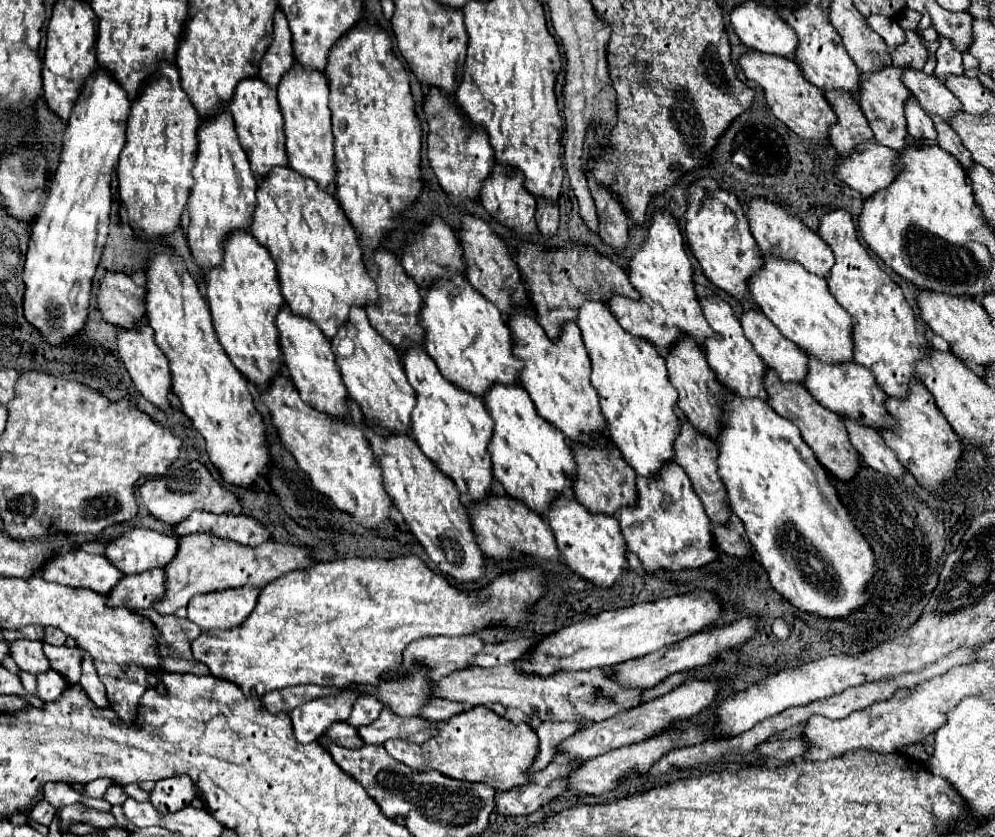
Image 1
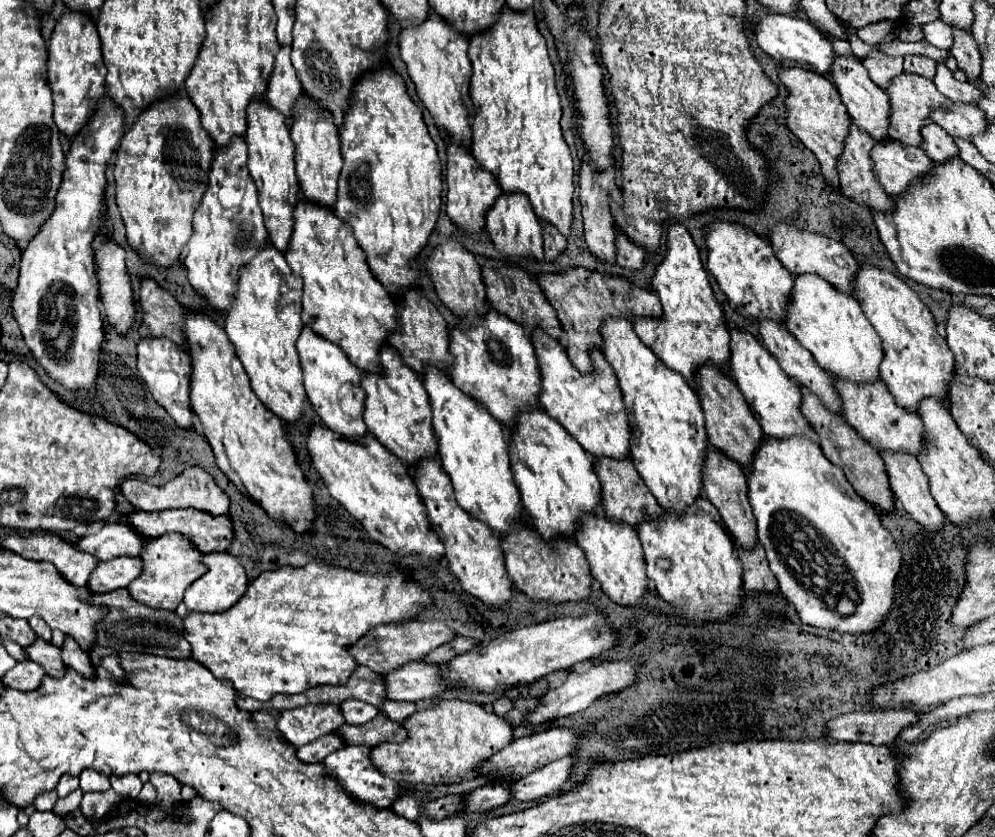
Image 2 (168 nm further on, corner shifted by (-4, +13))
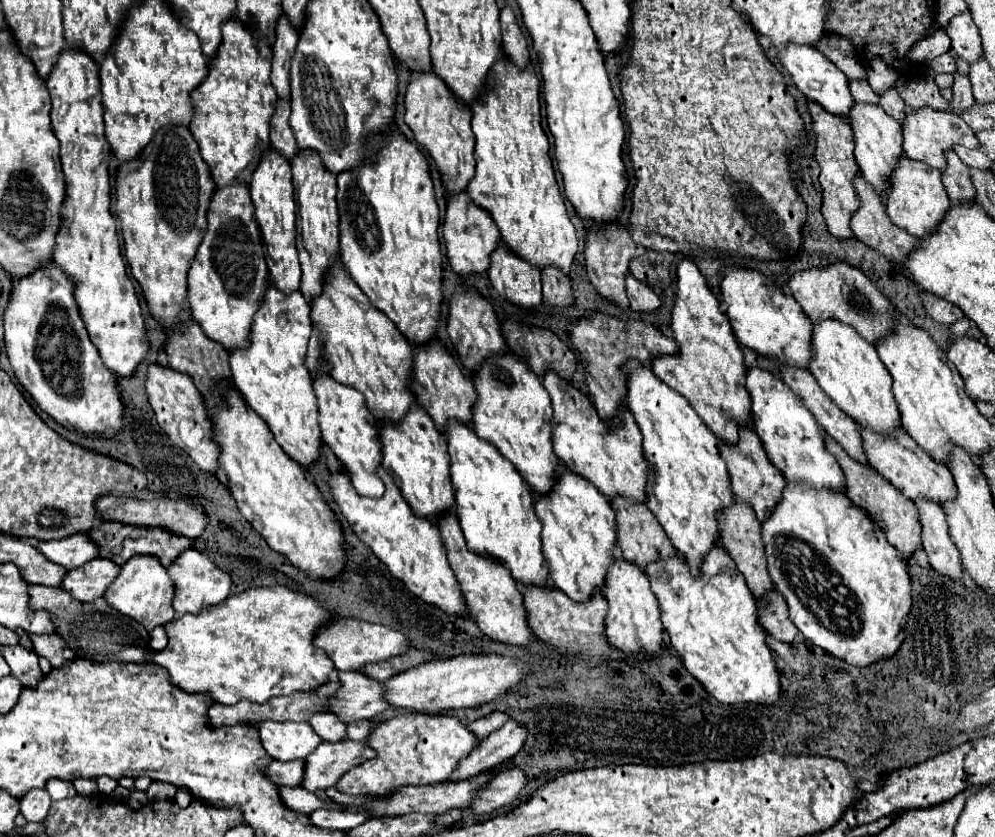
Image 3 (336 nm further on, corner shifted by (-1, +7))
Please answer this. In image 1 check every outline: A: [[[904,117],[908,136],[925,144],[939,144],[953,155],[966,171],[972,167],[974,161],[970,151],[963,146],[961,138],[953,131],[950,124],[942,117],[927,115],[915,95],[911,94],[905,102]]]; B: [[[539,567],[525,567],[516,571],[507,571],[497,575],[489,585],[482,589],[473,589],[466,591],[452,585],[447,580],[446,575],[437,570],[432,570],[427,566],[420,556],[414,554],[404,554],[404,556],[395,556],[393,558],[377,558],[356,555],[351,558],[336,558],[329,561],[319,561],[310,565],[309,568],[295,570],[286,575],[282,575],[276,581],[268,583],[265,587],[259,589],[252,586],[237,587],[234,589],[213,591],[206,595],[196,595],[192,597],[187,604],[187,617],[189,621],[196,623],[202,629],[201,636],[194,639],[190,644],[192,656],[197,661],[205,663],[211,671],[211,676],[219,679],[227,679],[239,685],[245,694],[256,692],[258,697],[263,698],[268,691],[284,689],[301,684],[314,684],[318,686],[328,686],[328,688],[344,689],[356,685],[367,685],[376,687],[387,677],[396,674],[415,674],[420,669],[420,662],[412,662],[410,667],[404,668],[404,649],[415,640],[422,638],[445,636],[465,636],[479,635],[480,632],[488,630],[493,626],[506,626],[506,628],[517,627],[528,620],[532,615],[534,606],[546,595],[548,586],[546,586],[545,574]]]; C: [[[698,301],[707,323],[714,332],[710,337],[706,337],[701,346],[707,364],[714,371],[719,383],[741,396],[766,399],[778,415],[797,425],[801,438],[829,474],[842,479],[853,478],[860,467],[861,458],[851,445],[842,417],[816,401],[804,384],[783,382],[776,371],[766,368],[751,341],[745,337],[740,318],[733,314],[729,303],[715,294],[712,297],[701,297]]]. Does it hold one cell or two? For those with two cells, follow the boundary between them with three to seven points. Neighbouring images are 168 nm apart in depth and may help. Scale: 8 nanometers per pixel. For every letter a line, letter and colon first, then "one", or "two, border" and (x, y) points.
A: two, border (932, 116), (931, 119), (938, 143)
B: two, border (260, 589), (254, 608), (242, 624), (230, 629), (202, 630)
C: two, border (766, 368), (762, 376), (766, 399)

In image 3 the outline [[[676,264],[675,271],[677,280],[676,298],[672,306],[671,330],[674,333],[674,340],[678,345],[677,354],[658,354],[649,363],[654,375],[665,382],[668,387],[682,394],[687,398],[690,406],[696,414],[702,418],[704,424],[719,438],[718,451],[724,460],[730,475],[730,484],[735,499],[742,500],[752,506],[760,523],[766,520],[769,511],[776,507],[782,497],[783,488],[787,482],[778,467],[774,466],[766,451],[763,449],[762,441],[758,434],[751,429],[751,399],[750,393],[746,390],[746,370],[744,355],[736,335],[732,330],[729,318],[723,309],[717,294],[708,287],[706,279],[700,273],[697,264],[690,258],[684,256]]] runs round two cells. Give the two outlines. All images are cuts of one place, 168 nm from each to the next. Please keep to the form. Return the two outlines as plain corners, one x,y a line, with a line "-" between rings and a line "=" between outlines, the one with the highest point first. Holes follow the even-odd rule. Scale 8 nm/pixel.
686,256
680,258
679,261
675,267
676,276
678,276
678,290
676,290
676,298
674,298
671,310
670,325
674,333
673,339
678,345
677,354
658,354
653,357
649,366
660,381
682,394
682,397
687,398
687,402
690,402
690,406
717,438
735,444
739,439
739,427
751,423
751,399
745,386
747,366
745,366
741,345
734,335
720,298
708,287
706,279
700,273
695,261
=
741,425
738,442
732,444
719,439
718,446
720,457
724,460
730,475
730,484
735,499
750,504
760,519
760,523
766,520
769,511
772,511
781,499
783,488
787,482
778,467
768,459
758,434
754,433
750,425

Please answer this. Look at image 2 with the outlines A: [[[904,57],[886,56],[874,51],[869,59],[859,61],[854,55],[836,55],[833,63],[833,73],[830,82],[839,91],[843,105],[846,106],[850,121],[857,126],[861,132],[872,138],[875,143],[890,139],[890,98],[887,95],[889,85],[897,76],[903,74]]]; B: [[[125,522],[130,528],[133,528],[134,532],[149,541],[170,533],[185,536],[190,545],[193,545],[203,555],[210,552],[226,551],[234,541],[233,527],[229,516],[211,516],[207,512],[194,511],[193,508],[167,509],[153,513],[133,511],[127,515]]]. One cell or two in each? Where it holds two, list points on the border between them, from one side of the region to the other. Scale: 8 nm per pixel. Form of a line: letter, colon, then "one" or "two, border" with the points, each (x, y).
A: two, border (862, 61), (868, 77), (885, 91)
B: one

